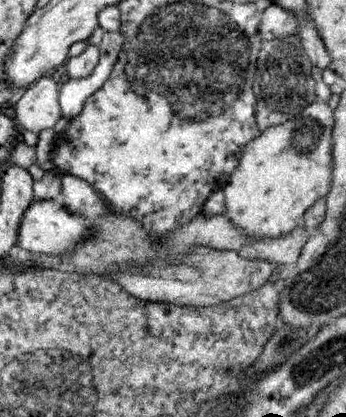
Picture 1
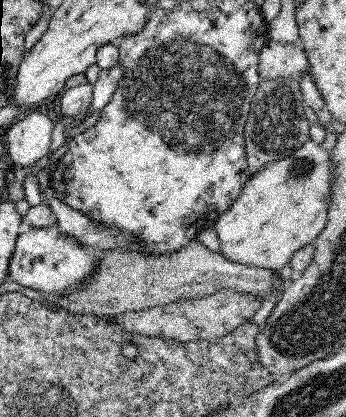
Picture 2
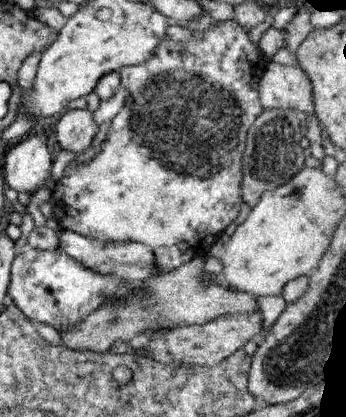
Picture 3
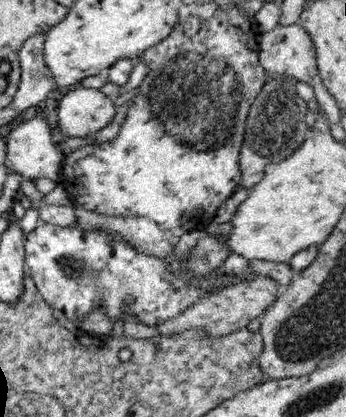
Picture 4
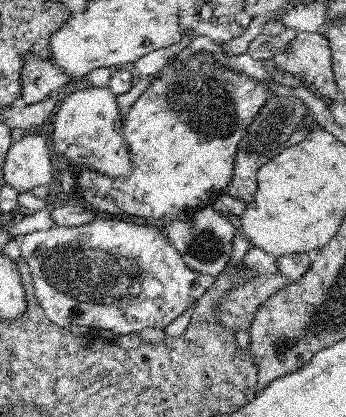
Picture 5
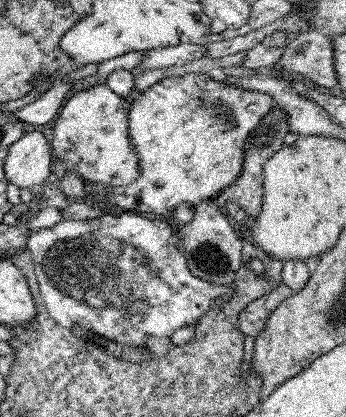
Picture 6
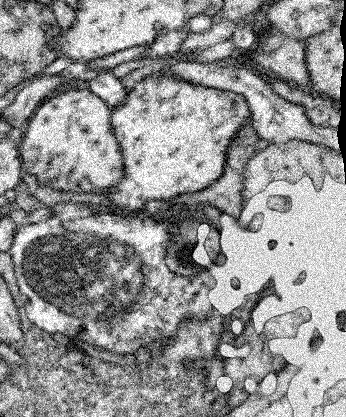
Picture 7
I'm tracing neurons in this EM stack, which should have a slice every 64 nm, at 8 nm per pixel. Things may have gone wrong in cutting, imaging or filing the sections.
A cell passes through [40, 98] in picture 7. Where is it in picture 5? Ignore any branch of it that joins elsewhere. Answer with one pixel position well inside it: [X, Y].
[33, 117]

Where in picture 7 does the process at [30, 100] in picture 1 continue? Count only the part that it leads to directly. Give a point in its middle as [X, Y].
[0, 170]

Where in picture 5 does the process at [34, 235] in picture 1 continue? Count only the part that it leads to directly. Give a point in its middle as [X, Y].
[114, 277]

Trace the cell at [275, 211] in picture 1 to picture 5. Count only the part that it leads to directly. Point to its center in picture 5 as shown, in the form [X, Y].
[303, 196]

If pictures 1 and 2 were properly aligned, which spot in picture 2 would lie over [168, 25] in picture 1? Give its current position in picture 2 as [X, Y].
[162, 60]

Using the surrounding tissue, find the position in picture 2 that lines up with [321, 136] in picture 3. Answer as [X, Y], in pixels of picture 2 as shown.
[324, 108]

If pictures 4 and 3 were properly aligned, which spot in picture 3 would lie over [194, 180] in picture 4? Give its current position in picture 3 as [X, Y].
[193, 204]

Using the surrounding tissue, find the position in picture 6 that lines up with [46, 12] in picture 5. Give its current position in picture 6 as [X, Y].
[49, 15]

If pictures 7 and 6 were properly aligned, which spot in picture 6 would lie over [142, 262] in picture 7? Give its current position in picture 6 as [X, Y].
[166, 262]

